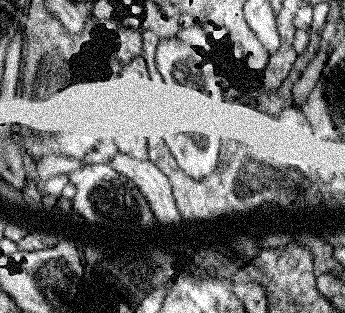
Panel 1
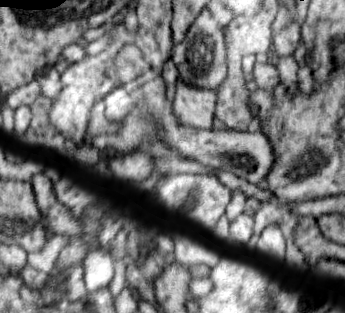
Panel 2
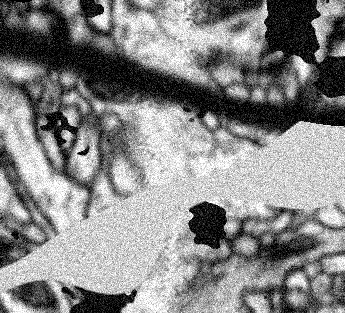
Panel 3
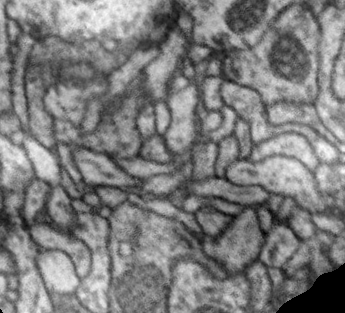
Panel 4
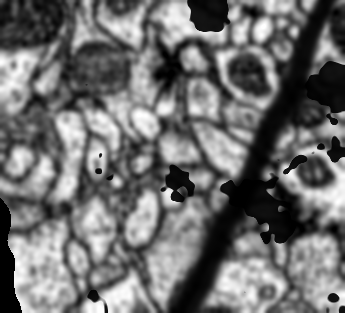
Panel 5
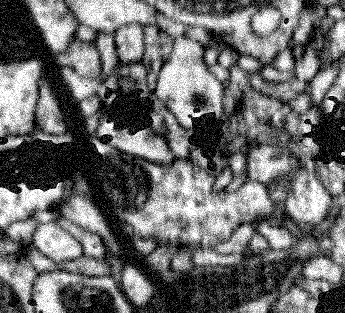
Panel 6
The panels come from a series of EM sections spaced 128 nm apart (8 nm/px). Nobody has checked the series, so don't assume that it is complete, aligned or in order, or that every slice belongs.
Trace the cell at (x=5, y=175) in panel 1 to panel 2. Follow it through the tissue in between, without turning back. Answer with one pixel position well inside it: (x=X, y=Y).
(x=286, y=43)

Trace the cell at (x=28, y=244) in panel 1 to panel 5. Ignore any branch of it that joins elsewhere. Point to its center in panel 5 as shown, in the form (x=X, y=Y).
(x=106, y=275)

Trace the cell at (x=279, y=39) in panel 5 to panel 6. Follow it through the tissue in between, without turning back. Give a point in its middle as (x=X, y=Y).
(x=287, y=91)

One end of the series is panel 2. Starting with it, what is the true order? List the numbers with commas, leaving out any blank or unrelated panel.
2, 3, 6, 1, 5, 4

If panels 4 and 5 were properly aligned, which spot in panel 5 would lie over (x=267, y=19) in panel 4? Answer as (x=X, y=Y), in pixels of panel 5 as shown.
(x=328, y=168)

